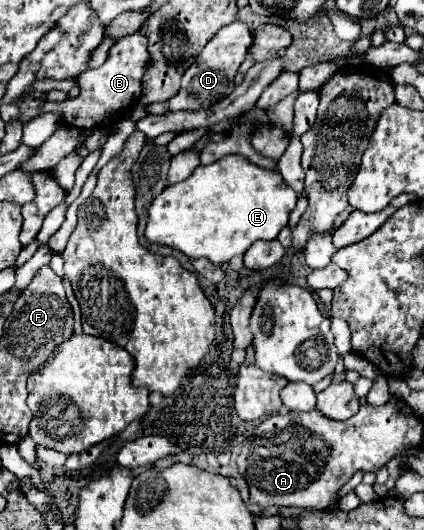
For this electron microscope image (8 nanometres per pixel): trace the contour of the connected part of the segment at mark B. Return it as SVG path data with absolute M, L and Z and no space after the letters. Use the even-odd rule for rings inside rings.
M141 32L117 40L109 50L105 64L101 64L99 68L89 68L79 76L77 82L81 94L77 98L67 98L63 102L47 102L41 98L41 114L55 112L61 116L63 122L75 122L75 128L79 130L93 130L97 126L105 126L107 120L115 120L119 114L139 102L141 78L147 68L147 60L151 60L151 54L147 52L147 38Z

